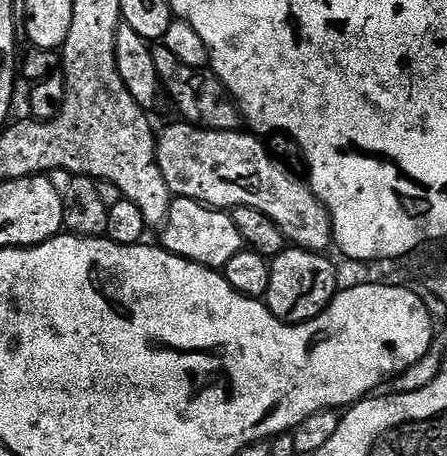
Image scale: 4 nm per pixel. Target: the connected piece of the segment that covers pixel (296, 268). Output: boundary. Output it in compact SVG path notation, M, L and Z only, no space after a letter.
M287 247L277 254L270 262L265 280L265 304L268 311L288 325L301 325L322 313L340 288L335 265L329 258L322 253L294 247Z

